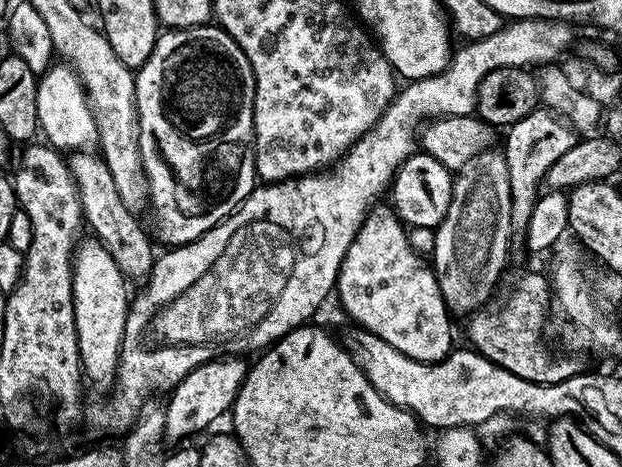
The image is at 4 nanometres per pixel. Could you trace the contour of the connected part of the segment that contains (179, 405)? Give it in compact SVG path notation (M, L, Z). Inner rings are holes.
M228 355L222 359L216 359L205 363L201 367L197 367L193 371L189 371L189 375L185 375L185 379L181 379L181 383L177 383L175 388L170 390L168 401L165 401L165 431L164 438L168 442L179 441L175 443L183 443L186 437L191 437L194 433L199 433L202 429L207 429L219 416L230 414L231 405L237 399L239 388L243 386L243 380L249 368L248 362L242 356Z

